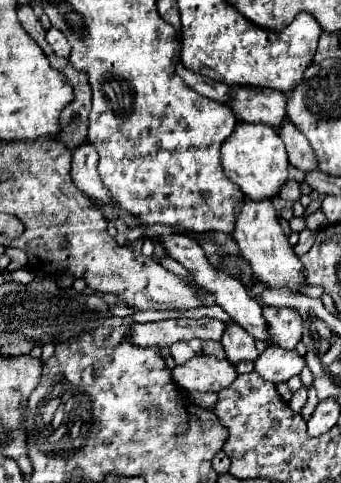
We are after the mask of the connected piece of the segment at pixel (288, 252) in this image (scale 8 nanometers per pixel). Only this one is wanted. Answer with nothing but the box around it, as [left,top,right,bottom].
[231,199,305,291]

